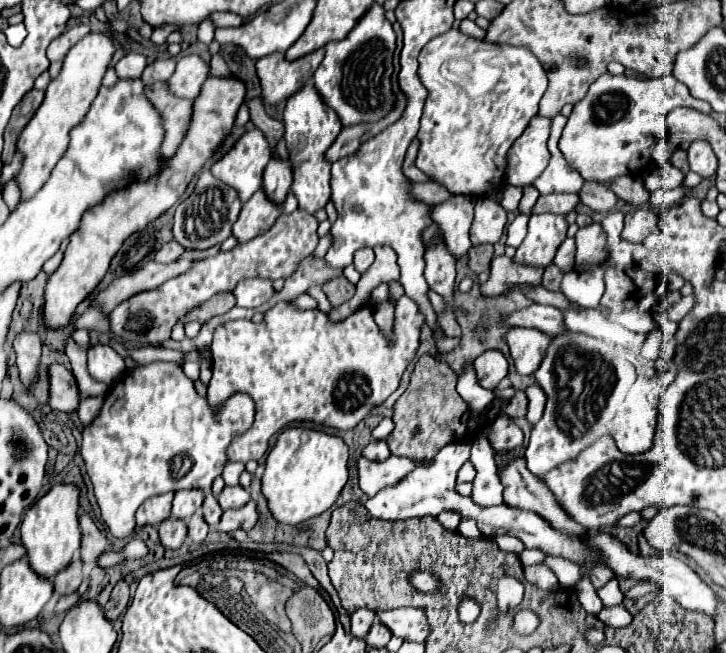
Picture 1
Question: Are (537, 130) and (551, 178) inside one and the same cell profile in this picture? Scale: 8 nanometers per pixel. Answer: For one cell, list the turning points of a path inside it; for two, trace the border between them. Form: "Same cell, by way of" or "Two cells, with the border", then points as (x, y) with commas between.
Two cells, with the border (534, 184), (534, 181), (548, 167), (550, 161), (551, 155), (547, 148), (547, 142), (551, 129), (551, 118)

